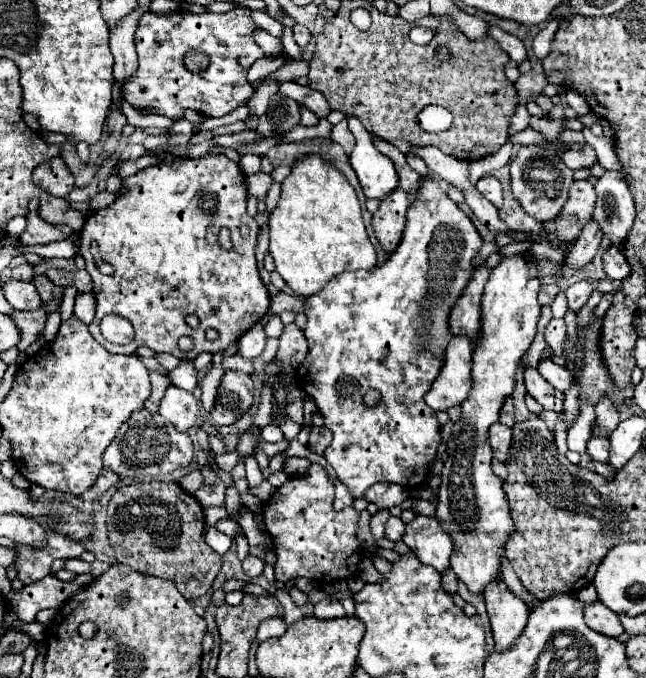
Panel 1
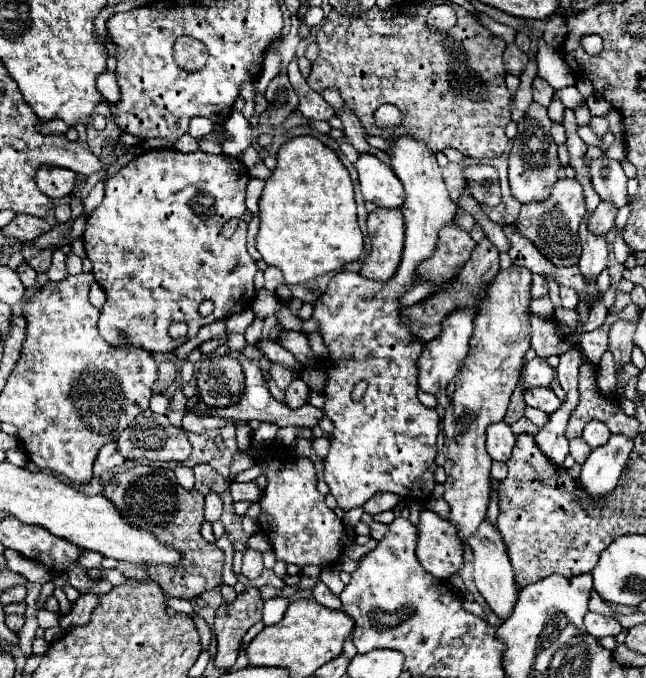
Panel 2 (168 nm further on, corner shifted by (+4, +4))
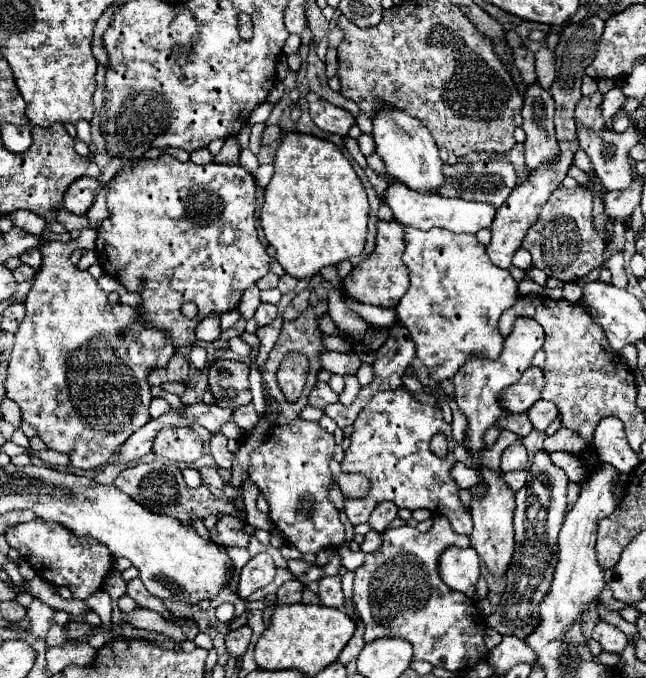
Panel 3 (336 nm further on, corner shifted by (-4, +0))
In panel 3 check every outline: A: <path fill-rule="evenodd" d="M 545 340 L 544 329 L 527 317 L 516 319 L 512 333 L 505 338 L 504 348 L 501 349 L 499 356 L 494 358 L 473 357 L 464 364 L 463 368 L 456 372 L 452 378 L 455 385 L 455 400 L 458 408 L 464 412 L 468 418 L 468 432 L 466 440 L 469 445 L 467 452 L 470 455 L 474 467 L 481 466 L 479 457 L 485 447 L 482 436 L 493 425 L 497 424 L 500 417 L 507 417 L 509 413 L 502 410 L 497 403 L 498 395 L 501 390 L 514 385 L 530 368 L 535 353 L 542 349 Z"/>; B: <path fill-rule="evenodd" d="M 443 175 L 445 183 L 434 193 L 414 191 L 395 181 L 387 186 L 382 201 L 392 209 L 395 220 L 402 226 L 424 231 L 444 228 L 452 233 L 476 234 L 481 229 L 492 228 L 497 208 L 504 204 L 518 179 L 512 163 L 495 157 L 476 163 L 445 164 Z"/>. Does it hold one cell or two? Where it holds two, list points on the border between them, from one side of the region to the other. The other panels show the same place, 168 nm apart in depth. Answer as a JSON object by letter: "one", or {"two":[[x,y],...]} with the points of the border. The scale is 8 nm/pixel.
{"A":"one","B":{"two":[[435,193],[447,197],[487,202],[497,207]]}}

